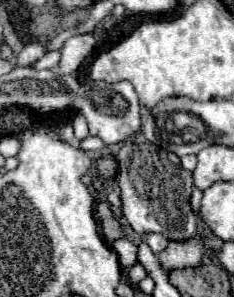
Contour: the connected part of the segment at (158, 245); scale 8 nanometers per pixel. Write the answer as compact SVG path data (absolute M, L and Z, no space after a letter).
M146 233L146 241L148 241L148 245L154 253L164 251L166 245L168 245L168 239L162 233Z

